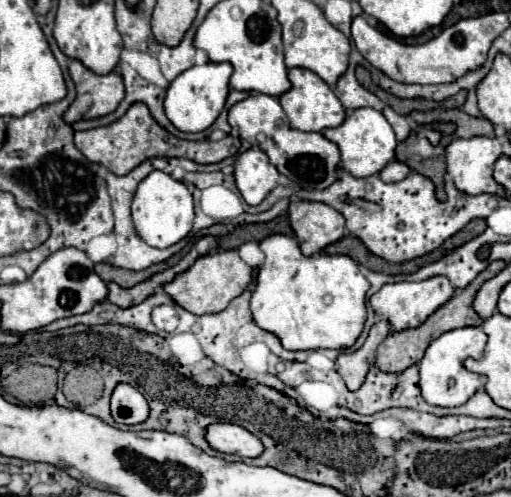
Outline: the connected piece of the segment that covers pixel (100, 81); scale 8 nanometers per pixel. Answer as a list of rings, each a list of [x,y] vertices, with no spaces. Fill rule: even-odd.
[[[70,60],[68,70],[76,84],[76,100],[64,114],[66,122],[106,116],[124,100],[124,80],[120,74],[94,74],[80,60]]]

